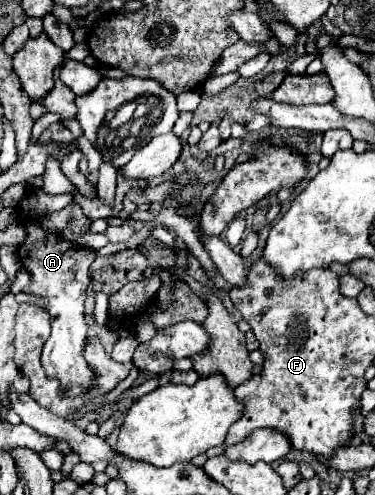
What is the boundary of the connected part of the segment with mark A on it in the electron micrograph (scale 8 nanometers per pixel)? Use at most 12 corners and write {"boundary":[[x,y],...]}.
{"boundary":[[18,206],[32,276],[52,334],[42,366],[64,394],[96,382],[82,356],[84,296],[96,250],[40,226]]}

